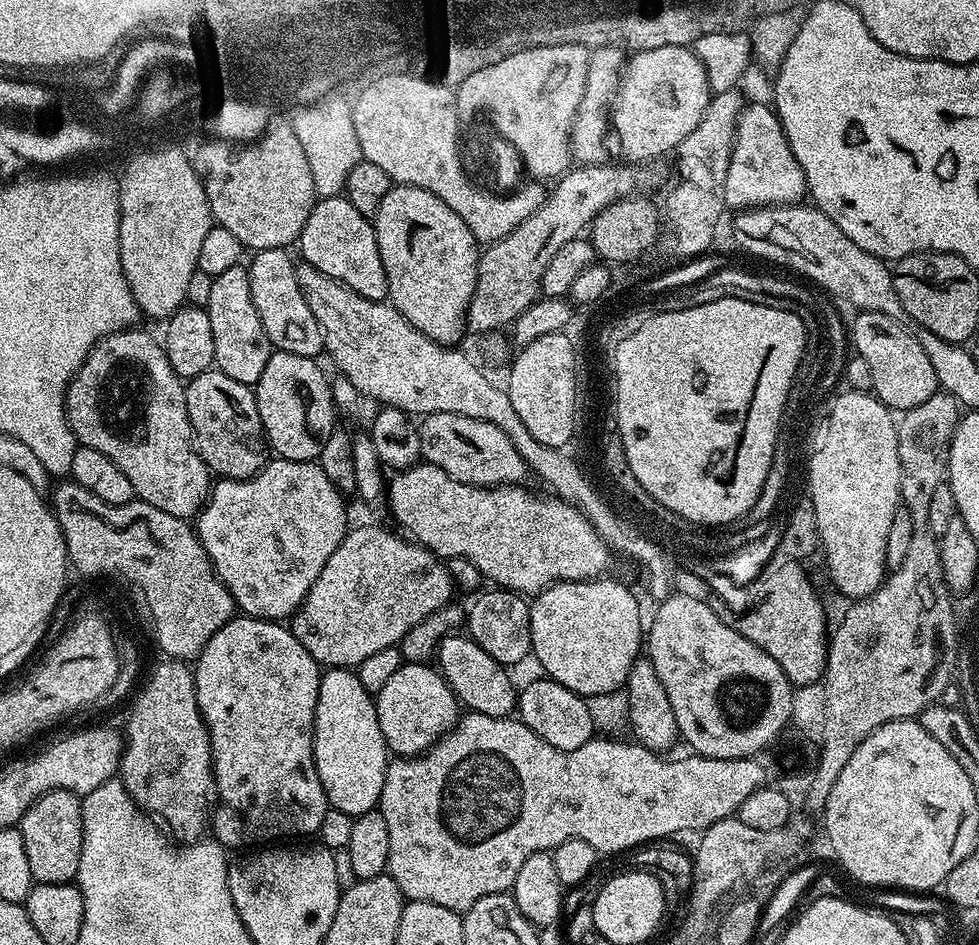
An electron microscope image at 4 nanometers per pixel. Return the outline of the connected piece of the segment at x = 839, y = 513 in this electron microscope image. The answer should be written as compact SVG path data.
M844 396L833 403L829 425L819 429L815 439L815 460L807 495L814 506L820 544L824 547L823 563L828 563L833 586L847 598L869 596L886 579L886 537L896 509L901 507L897 421L892 416L890 409L878 399Z

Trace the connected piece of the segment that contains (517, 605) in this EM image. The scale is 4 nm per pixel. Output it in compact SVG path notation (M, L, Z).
M493 587L492 592L481 591L476 601L466 608L466 632L494 662L505 666L520 664L532 656L532 631L530 630L529 601L519 592Z

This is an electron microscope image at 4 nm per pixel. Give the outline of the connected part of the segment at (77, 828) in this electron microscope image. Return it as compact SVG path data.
M59 788L39 796L30 810L22 814L18 827L26 846L30 874L36 884L70 884L75 881L84 841L80 802L81 797Z

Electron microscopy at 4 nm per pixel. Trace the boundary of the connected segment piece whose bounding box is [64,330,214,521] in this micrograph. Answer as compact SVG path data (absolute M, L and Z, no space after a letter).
M125 330L122 332L111 332L105 336L95 346L92 352L84 360L84 364L76 371L75 378L68 383L68 392L64 396L64 410L68 417L68 424L74 430L77 441L85 448L93 448L101 454L106 454L110 462L114 462L130 478L130 486L134 486L134 494L137 500L146 502L150 506L158 506L158 510L166 510L166 514L174 514L174 518L182 518L191 521L200 515L201 508L208 501L209 491L214 483L207 466L204 464L199 452L196 450L196 442L190 426L190 418L186 414L186 394L184 393L185 381L172 369L170 362L164 353L163 343L156 340L148 332L136 332L137 330Z

